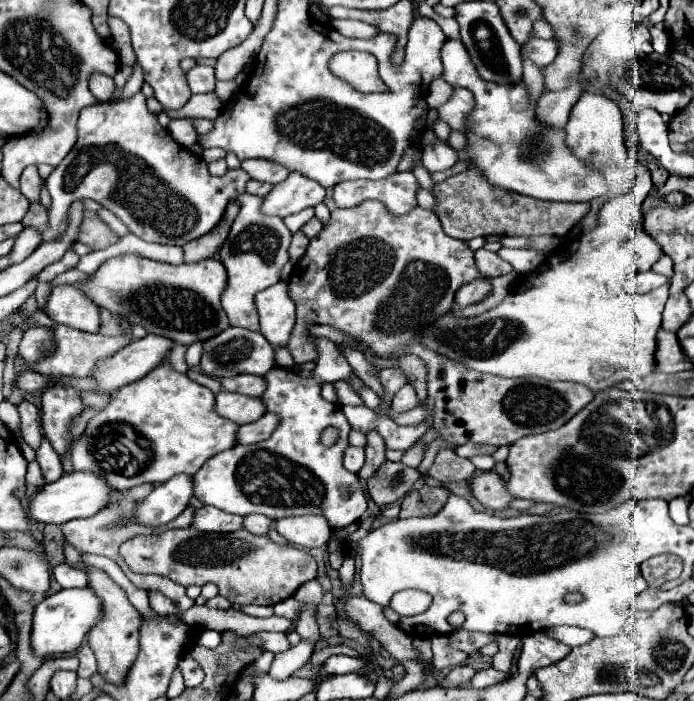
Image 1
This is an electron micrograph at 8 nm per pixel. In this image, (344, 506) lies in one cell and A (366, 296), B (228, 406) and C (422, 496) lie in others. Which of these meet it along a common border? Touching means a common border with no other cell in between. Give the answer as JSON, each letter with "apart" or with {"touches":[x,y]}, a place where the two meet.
{"A":{"touches":[314,348]},"B":{"touches":[263,404]},"C":"apart"}

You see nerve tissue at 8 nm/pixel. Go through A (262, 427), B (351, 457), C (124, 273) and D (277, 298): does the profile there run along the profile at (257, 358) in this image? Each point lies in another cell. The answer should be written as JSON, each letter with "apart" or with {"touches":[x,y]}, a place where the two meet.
{"A":"apart","B":"apart","C":{"touches":[216,334]},"D":{"touches":[266,339]}}

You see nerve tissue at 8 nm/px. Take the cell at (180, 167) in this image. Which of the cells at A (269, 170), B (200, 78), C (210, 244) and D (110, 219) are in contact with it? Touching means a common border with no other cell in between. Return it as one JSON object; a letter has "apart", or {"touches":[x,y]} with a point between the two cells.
{"A":{"touches":[246,172]},"B":"apart","C":{"touches":[213,227]},"D":{"touches":[116,216]}}

